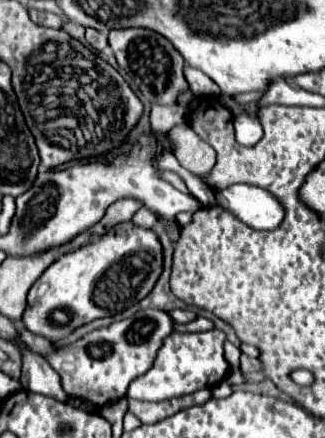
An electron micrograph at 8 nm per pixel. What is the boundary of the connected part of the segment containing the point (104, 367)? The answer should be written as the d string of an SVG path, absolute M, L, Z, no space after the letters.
M154 308L138 310L134 316L114 322L106 328L98 328L60 350L46 350L42 336L36 336L20 326L20 338L26 342L30 350L48 358L50 366L58 372L62 380L64 392L68 396L84 398L98 408L126 396L128 384L154 364L156 352L162 346L162 340L170 332L172 332L172 320L168 312Z

